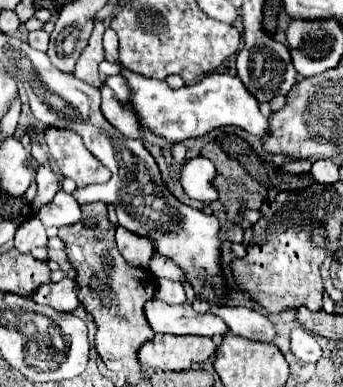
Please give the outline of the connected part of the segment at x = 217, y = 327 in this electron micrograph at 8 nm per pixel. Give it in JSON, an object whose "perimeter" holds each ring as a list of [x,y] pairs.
{"perimeter":[[[152,298],[144,306],[146,318],[154,332],[160,334],[196,334],[196,336],[226,336],[230,330],[216,314],[196,314],[190,304],[170,306]]]}

